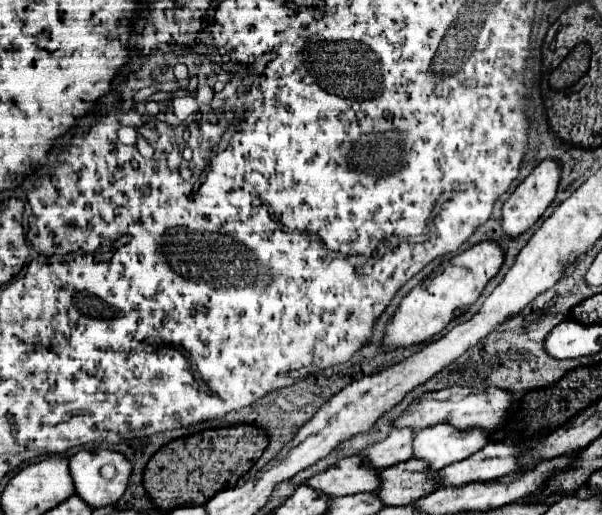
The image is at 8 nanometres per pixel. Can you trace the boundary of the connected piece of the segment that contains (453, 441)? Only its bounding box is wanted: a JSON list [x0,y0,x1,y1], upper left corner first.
[413,424,487,472]

